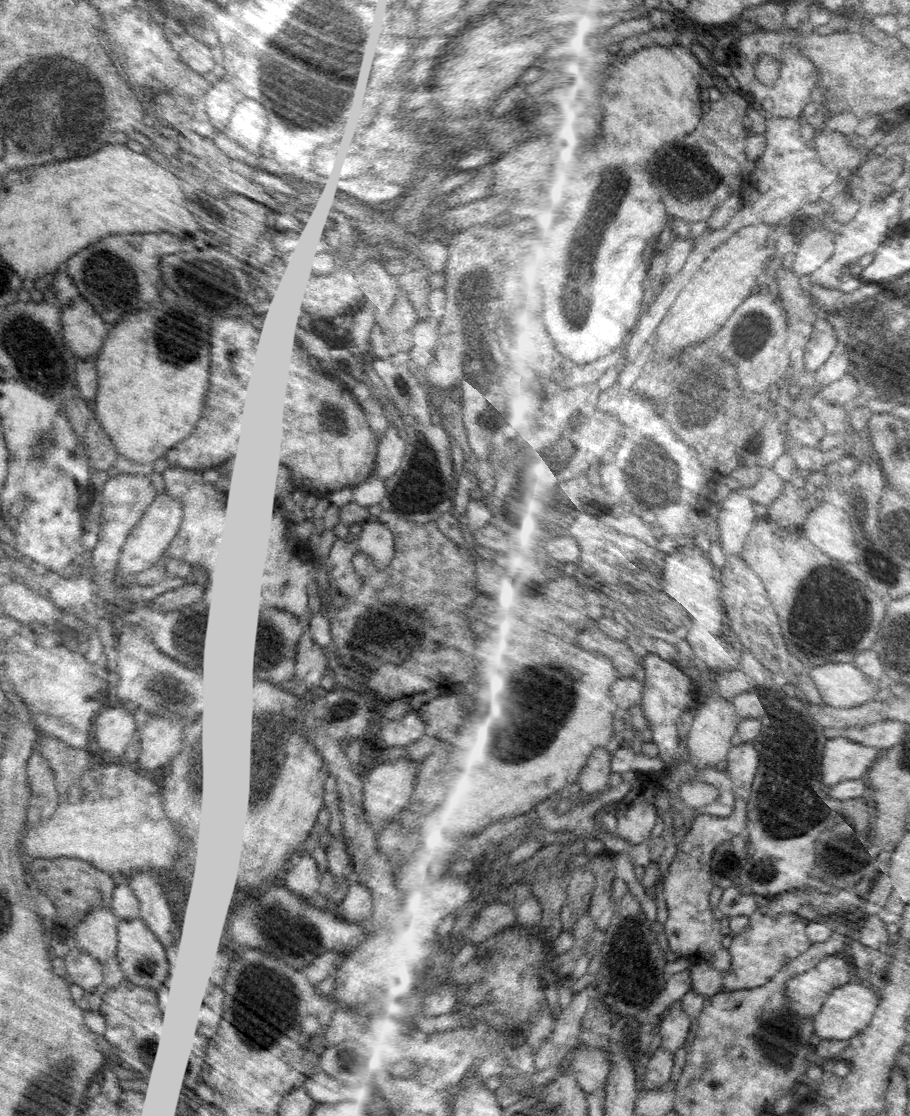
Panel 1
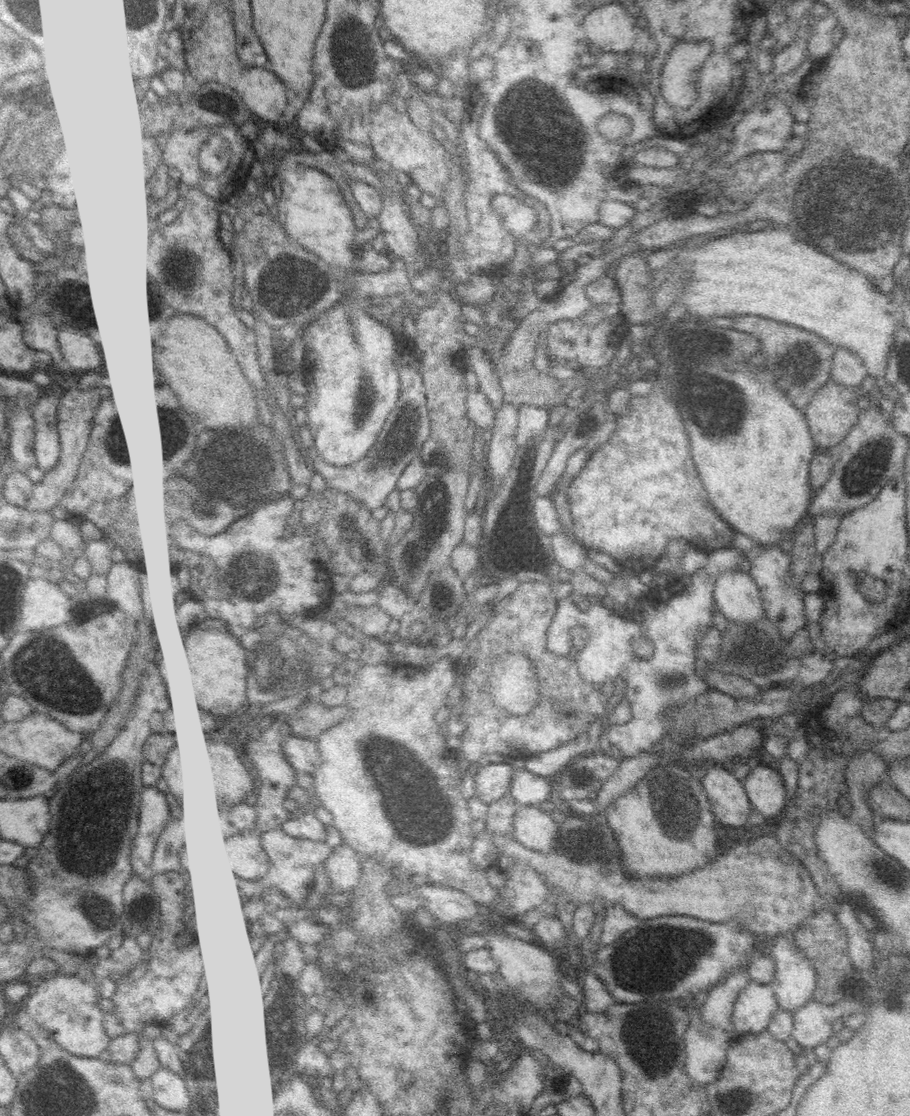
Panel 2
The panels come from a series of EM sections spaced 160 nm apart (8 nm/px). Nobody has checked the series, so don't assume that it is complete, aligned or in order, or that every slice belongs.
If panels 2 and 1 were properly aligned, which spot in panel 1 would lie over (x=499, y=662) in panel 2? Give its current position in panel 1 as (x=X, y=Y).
(x=446, y=593)

